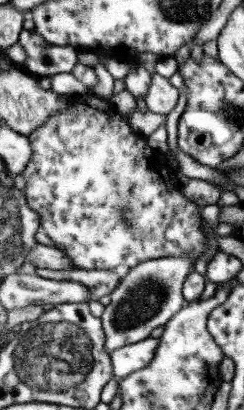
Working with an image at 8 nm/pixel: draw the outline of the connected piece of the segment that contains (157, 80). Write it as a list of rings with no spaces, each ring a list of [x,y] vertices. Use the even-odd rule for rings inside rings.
[[[155,71],[151,73],[150,83],[145,93],[145,106],[157,114],[167,114],[177,104],[179,90],[173,87],[166,78]]]

